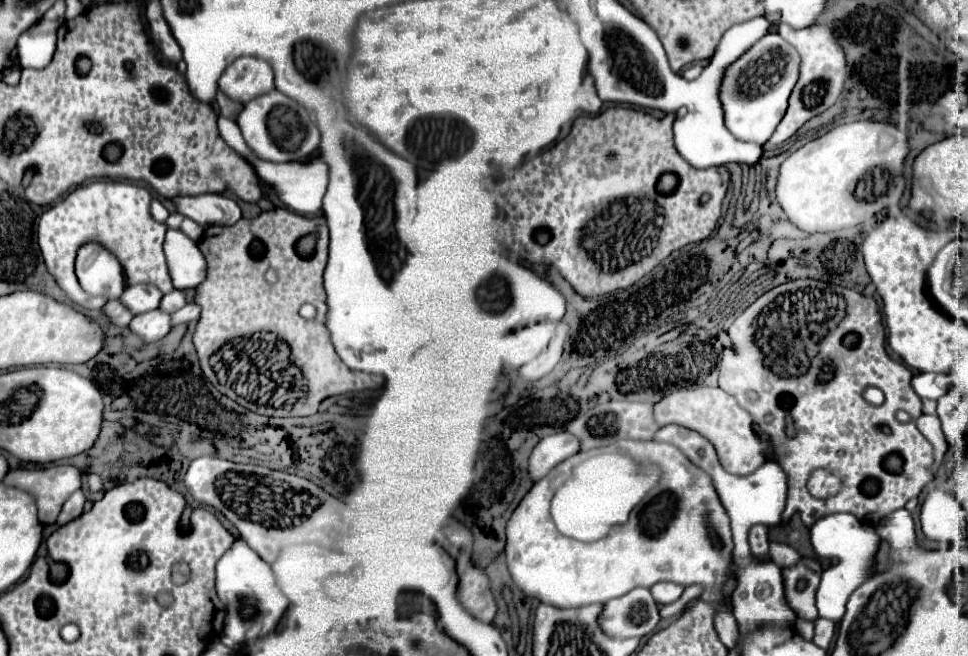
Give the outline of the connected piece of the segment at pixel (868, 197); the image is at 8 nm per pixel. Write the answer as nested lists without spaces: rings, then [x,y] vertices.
[[[855,121],[839,125],[829,133],[809,141],[781,163],[775,185],[777,203],[787,215],[787,219],[805,233],[825,233],[855,227],[871,219],[877,211],[901,199],[905,189],[903,159],[907,151],[907,135],[893,125],[875,121]]]

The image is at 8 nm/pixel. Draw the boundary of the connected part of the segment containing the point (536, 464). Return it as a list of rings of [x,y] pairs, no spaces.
[[[567,431],[543,437],[535,445],[535,449],[531,451],[531,457],[529,457],[529,479],[539,481],[555,465],[569,459],[577,451],[579,451],[579,441],[577,441],[577,437],[573,437]]]

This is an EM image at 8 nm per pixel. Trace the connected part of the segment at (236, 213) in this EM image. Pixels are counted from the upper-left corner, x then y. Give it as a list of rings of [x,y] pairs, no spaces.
[[[197,195],[197,197],[175,197],[171,199],[175,211],[193,219],[201,227],[211,225],[233,225],[241,219],[239,205],[225,195]]]

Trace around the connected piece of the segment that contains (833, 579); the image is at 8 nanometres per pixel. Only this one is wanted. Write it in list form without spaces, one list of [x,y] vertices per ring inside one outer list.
[[[833,513],[833,515],[821,517],[811,527],[811,543],[819,557],[825,557],[831,561],[821,575],[821,585],[817,591],[819,617],[839,623],[841,617],[845,615],[845,605],[851,591],[855,591],[861,583],[865,583],[867,579],[875,575],[875,563],[877,563],[875,555],[879,553],[881,537],[871,525],[859,521],[851,513]]]

